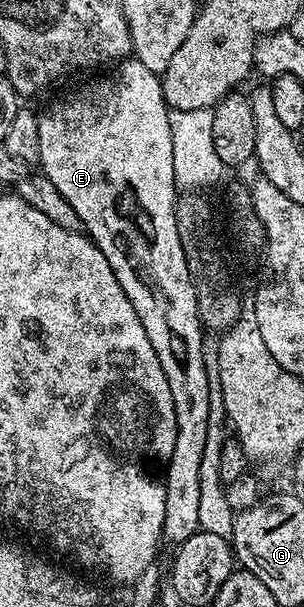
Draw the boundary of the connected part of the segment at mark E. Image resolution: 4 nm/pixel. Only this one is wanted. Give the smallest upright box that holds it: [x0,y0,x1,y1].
[37,56,210,544]

